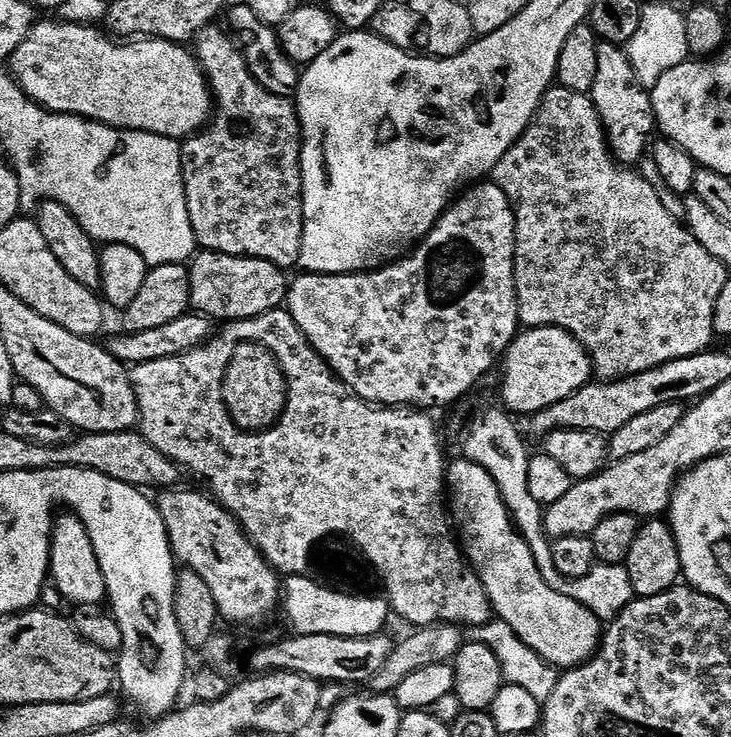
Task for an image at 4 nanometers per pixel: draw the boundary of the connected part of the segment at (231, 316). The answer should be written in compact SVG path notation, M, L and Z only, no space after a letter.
M197 251L190 261L190 305L201 316L216 322L249 320L275 312L287 301L290 283L285 269L253 256L231 256L221 252Z

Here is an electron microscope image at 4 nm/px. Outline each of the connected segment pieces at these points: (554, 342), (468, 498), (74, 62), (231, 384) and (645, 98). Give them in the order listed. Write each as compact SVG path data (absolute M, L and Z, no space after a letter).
M530 328L521 331L516 339L512 341L508 351L502 357L502 368L504 364L504 377L500 380L500 396L503 407L509 413L520 418L533 416L538 410L546 410L554 406L554 402L562 402L570 398L579 388L584 388L593 379L592 359L588 352L566 330L561 328Z
M463 458L449 463L446 468L446 492L450 497L450 519L458 537L458 543L464 553L464 559L471 564L482 586L486 590L488 600L492 604L492 611L499 619L508 623L510 630L534 650L547 664L557 670L576 668L596 655L602 639L602 622L586 606L574 602L566 594L554 590L538 574L538 566L534 566L534 558L530 554L528 541L524 539L521 531L513 522L508 513L506 502L502 498L496 479L482 466Z
M48 20L45 24L37 22L18 50L14 50L10 75L32 101L41 104L47 112L80 116L111 128L149 132L181 142L207 125L214 112L214 97L200 68L200 61L189 49L187 52L184 44L155 38L117 42L107 31L99 32L88 25L91 23L80 23L84 24L59 24L56 20Z
M256 341L237 344L223 376L223 401L240 430L257 433L275 426L285 410L288 382L277 358Z
M601 42L598 46L598 74L594 77L594 86L590 95L598 110L598 118L602 122L604 133L608 136L608 147L612 149L613 156L625 166L639 165L653 143L654 133L657 131L656 115L652 109L651 91L644 88L642 82L638 82L634 74L634 66L630 62L627 51L621 45Z

